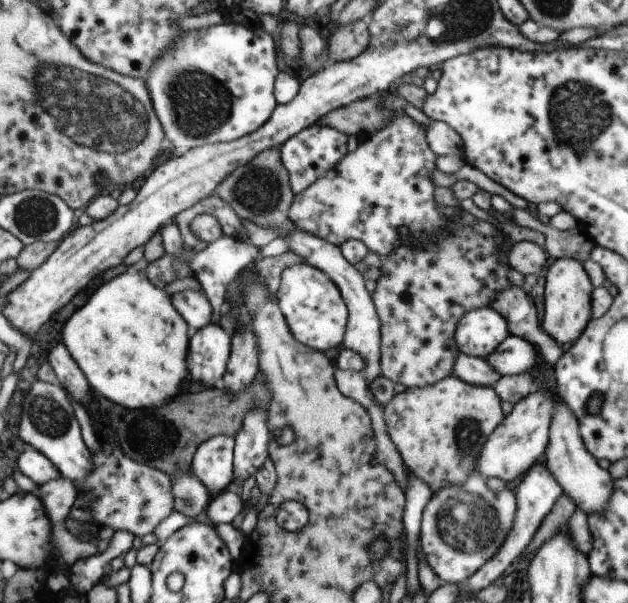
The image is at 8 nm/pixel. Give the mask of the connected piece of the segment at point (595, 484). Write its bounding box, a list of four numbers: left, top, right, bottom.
[544,394,612,514]

